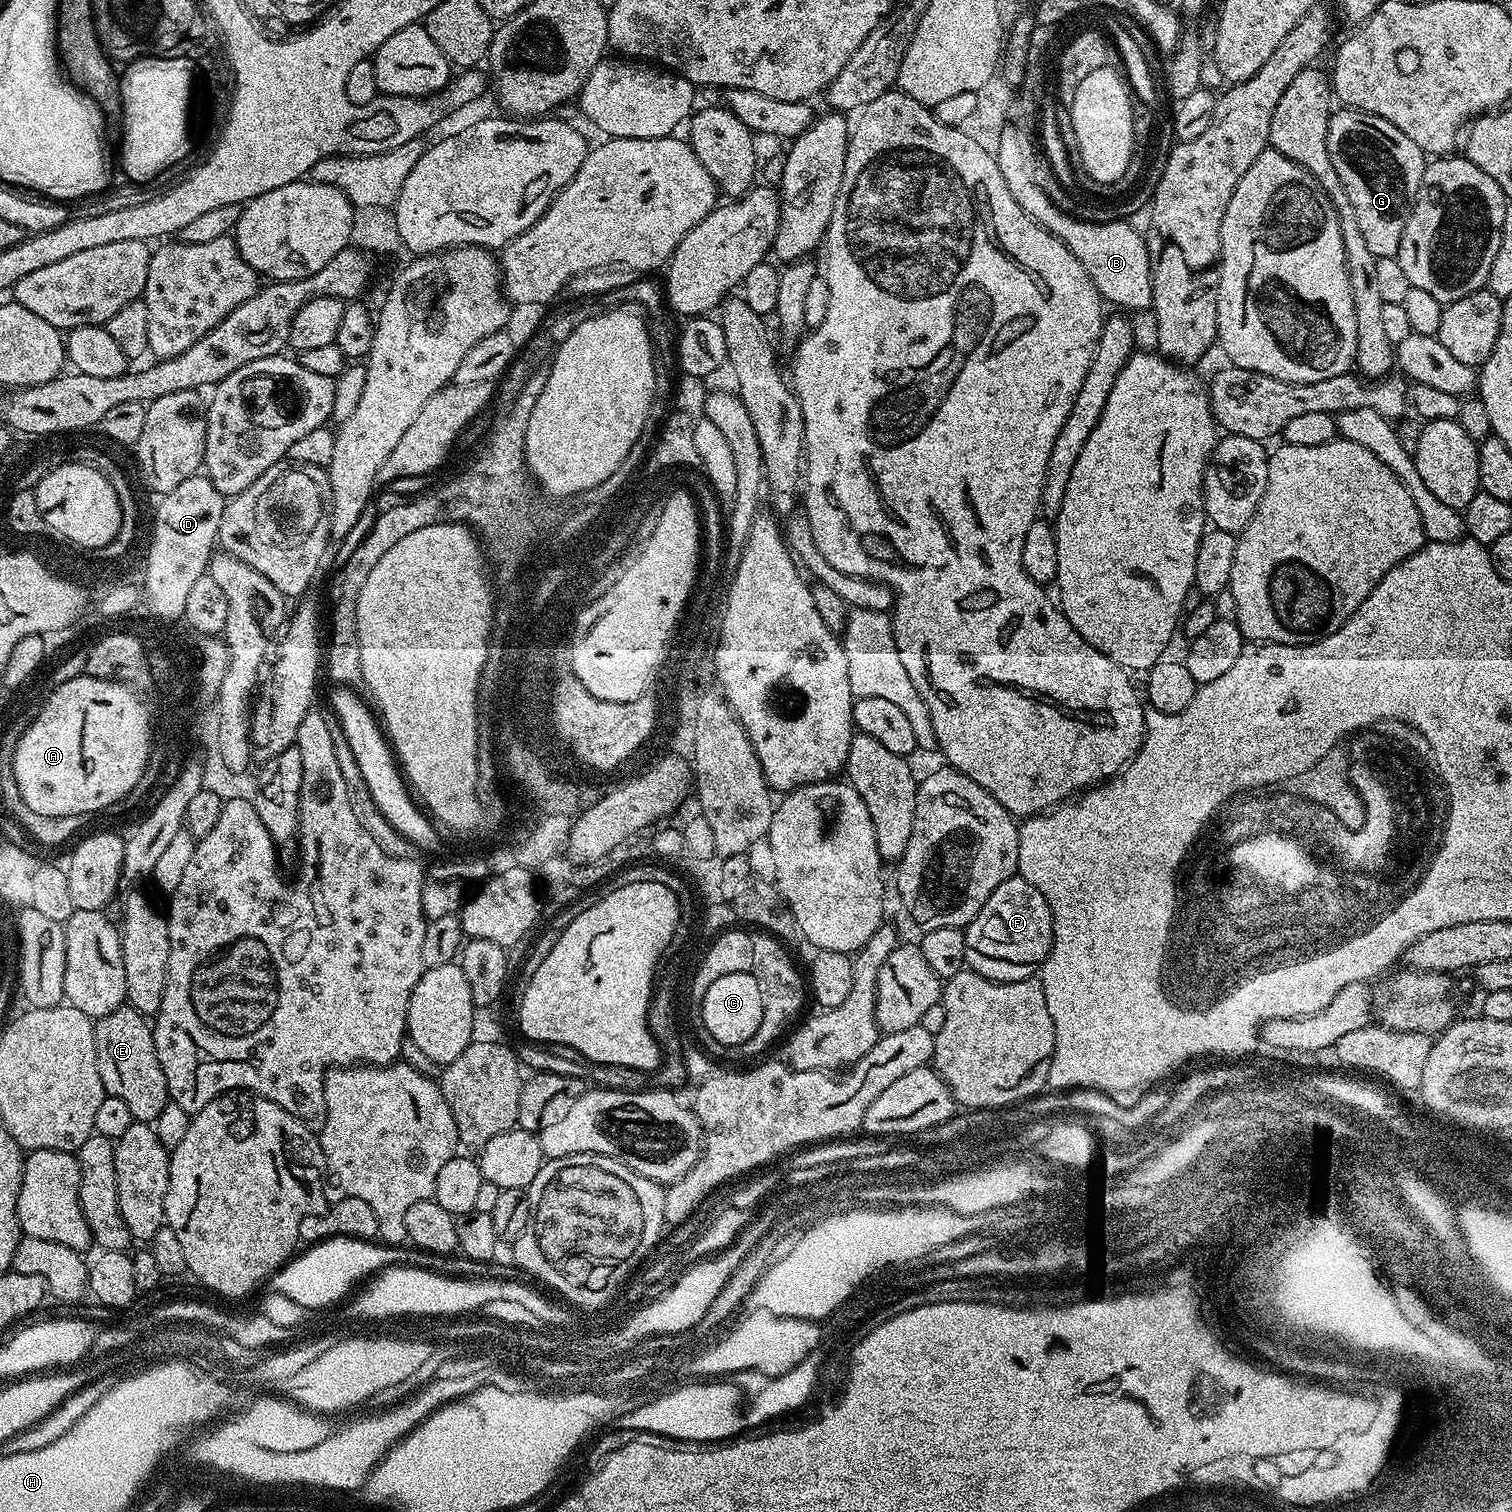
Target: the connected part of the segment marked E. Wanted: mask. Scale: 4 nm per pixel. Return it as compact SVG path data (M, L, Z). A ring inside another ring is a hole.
M125 1006L95 1021L94 1027L98 1078L102 1078L105 1093L120 1099L129 1108L135 1123L152 1124L170 1103L170 1097L162 1062L158 1062L149 1017Z

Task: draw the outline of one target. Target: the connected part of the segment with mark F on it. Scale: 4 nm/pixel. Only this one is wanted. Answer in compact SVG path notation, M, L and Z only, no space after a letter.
M1019 874L1012 876L990 898L986 898L986 906L978 910L976 917L963 929L966 942L965 965L971 971L977 972L982 978L996 980L1000 984L1031 980L1040 971L1041 964L1047 960L1052 949L1052 915L1050 906L1042 894L1030 882L1026 882Z

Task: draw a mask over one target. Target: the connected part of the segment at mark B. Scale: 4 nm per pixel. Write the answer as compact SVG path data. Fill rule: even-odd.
M1006 126L1002 130L1000 151L996 156L998 170L1002 170L1002 178L1006 178L1006 186L1010 186L1010 194L1014 194L1014 202L1026 210L1026 214L1035 224L1041 224L1047 232L1053 232L1064 242L1082 262L1082 270L1090 274L1094 286L1100 291L1101 297L1109 305L1117 304L1117 309L1152 307L1152 267L1148 257L1148 242L1136 228L1131 228L1127 219L1108 221L1096 224L1084 221L1064 211L1056 205L1046 192L1034 182L1031 170L1033 153L1028 153L1028 144L1016 126Z

